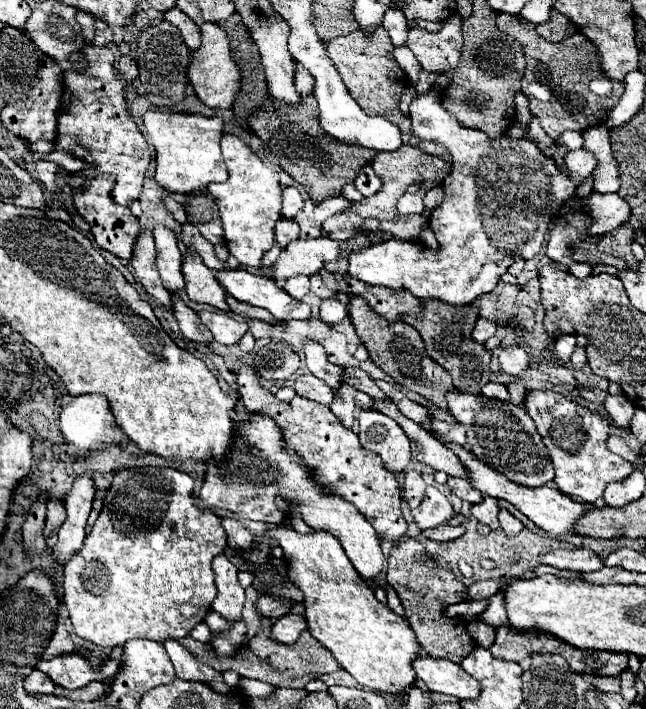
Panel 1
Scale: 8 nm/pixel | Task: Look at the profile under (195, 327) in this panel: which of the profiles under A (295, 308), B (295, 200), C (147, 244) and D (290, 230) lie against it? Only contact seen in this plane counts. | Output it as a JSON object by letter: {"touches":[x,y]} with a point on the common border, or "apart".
{"A":"apart","B":"apart","C":{"touches":[171,301]},"D":"apart"}

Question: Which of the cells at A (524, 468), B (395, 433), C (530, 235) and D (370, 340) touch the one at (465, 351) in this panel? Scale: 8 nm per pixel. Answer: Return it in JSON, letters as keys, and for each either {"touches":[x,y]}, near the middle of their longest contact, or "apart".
{"A":{"touches":[465,392]},"B":"apart","C":{"touches":[446,302]},"D":{"touches":[426,351]}}

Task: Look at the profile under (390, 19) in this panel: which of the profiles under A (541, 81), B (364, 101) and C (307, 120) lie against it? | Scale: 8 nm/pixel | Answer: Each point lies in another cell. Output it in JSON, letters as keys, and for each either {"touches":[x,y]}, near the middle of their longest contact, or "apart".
{"A":"apart","B":{"touches":[388,34]},"C":"apart"}

